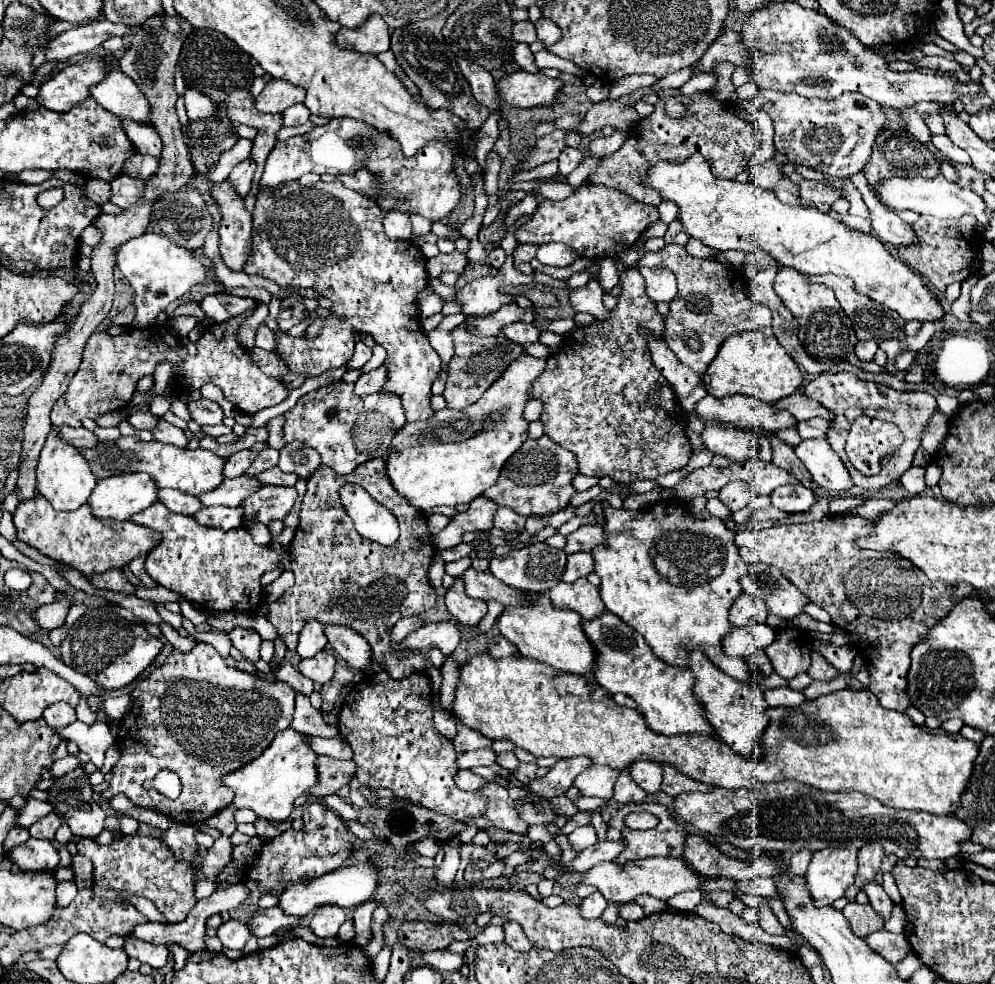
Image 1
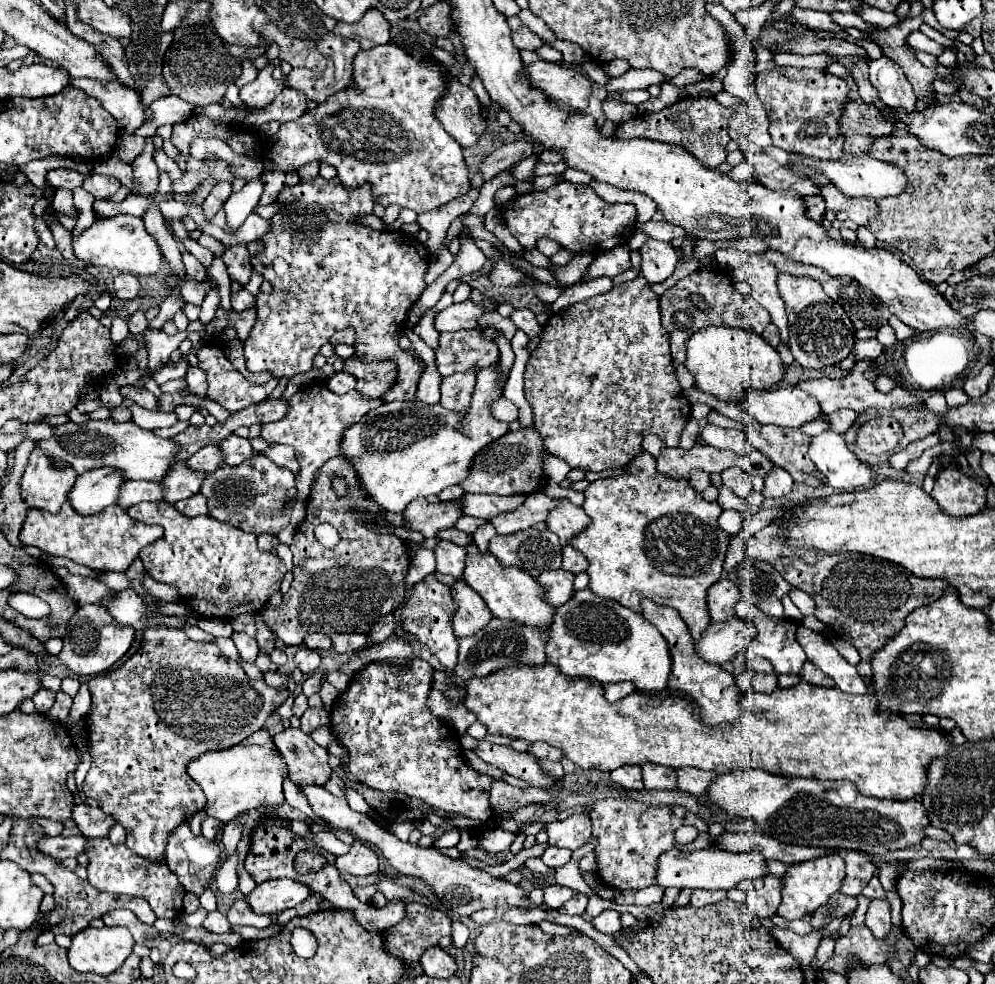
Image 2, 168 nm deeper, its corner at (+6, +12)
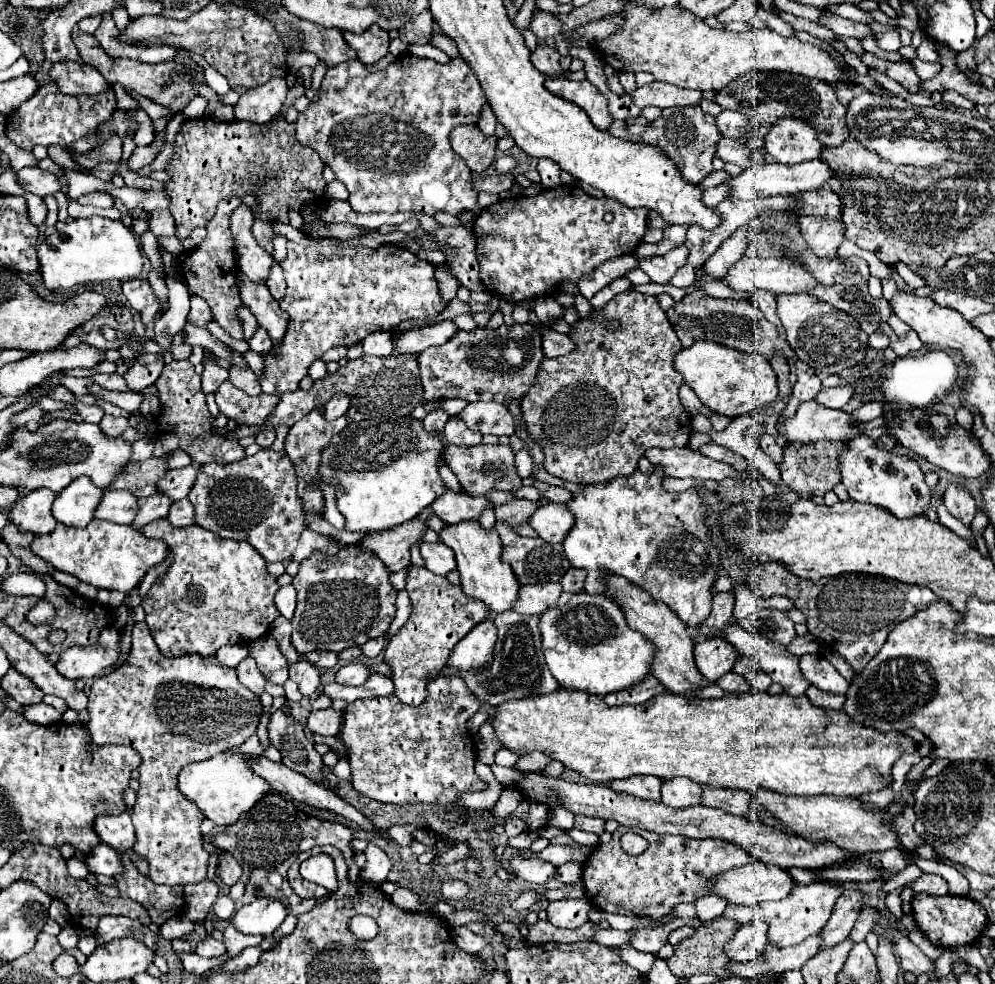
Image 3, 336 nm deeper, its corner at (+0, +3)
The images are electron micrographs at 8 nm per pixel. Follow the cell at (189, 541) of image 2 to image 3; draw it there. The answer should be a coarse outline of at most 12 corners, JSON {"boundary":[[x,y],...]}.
{"boundary":[[166,518],[142,598],[164,656],[262,638],[278,584],[250,544]]}

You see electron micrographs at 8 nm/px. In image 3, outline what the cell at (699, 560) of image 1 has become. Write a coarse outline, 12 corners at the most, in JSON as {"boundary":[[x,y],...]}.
{"boundary":[[664,472],[588,484],[562,546],[628,578],[684,624],[710,614],[720,564],[694,488]]}

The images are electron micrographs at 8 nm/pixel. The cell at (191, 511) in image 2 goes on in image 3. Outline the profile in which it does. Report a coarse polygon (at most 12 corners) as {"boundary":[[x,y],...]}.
{"boundary":[[174,502],[168,522],[178,528],[194,524],[194,506]]}

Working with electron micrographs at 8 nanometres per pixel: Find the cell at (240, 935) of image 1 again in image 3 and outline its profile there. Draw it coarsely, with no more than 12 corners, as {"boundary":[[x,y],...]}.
{"boundary":[[204,938],[196,946],[196,954],[216,958],[226,952],[224,944]]}

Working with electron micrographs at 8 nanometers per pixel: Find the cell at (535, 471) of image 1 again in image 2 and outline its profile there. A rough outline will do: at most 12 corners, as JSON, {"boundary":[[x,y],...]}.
{"boundary":[[510,431],[460,483],[466,493],[532,495],[546,487],[542,437]]}

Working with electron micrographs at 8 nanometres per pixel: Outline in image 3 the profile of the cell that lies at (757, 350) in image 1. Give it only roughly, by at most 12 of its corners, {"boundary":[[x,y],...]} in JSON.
{"boundary":[[698,340],[674,368],[722,416],[770,406],[772,366]]}

